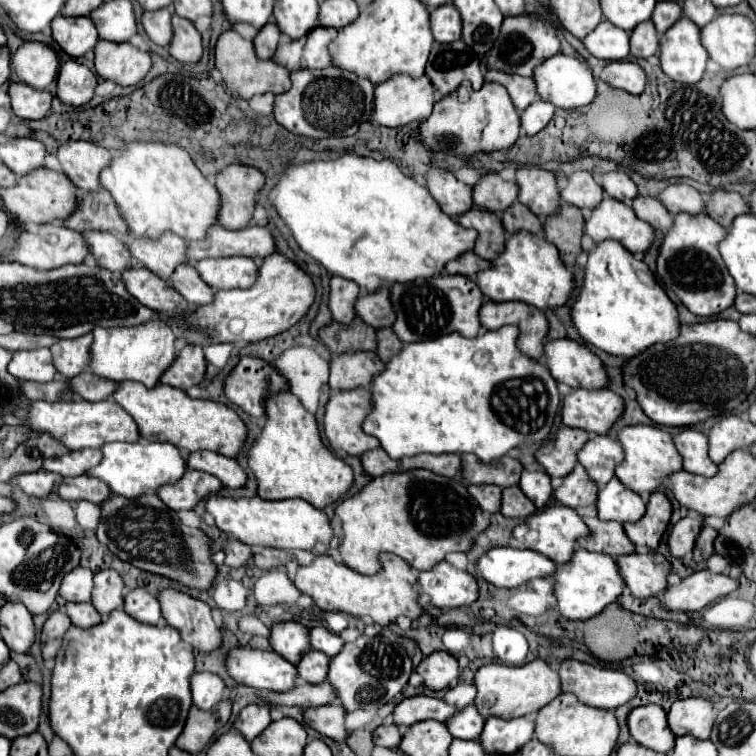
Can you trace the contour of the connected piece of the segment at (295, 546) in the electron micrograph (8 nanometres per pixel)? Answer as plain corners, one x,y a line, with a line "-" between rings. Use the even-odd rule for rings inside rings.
211,495
207,499
207,511
215,517
217,527
229,533
233,539
249,547
277,547
289,551
313,551
315,543
325,543
333,539
331,519
309,505
303,499
285,499
285,501
265,501
261,497
253,499
235,499
235,497
219,497

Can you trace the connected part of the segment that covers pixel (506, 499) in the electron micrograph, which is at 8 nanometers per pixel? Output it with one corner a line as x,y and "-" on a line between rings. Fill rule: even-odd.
511,487
503,491
503,505
501,505
501,513
505,517
513,517
513,519
527,519
529,515
533,515
537,511
537,507
521,493
519,487

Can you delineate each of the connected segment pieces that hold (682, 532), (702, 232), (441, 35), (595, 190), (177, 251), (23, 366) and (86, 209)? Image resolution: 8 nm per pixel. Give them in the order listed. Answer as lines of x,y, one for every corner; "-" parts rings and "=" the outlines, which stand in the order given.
699,515
699,517
685,517
673,527
669,541
667,541
673,557
685,557
693,551
695,539
701,533
703,523
705,523
705,517
=
679,213
675,217
675,225
663,239
657,259
657,275
661,277
665,289
675,293
681,299
681,303
695,315
701,317
719,315
735,301
737,295
735,281
719,255
719,243
725,237
727,229
713,221
707,213
699,215
=
443,5
431,11
431,33
439,43
451,43
461,39
461,17
453,5
=
577,171
567,179
567,187
561,189
561,199
579,207
579,209
595,209
603,201
603,187
593,179
589,171
=
165,233
159,241
147,241
145,237
137,237
133,241
127,241
127,247
131,255
141,261
141,265
145,265
163,281
171,279
177,265
189,263
187,241
173,233
=
35,349
35,351
17,351
13,353
13,361
9,363
9,373
17,379
29,379
29,381
51,381
57,373
53,365
51,351
=
107,191
79,193
79,199
81,205
67,221
63,221
65,227
71,227
79,233
83,231
109,231
115,235
129,233
129,227
111,193

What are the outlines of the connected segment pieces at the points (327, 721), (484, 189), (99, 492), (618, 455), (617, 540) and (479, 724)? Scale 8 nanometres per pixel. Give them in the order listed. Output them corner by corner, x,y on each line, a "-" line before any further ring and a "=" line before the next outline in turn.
321,705
321,707
311,707
303,711
303,721
313,727
317,733
343,743
347,739
347,731
343,725
345,711
341,705
=
487,173
475,187
473,187
473,201
477,207
503,213
509,205
517,201
519,185
511,181
503,181
497,173
=
79,475
79,477
67,477
63,485
59,487
59,497
65,501
91,501
101,505
111,497
109,485
105,485
101,479
95,479
91,475
=
595,435
579,451
579,463
587,469
591,479
603,487
615,477
615,465
623,463
625,453
609,435
=
585,519
591,529
591,537
579,539
579,545
587,551
607,553
611,557
623,557
635,553
635,545
627,537
625,529
617,521
601,521
601,519
=
467,705
467,707
459,709
459,713
455,711
455,715
445,721
445,725
453,737
479,739
479,733
483,731
483,725
485,725
485,719
479,715
475,705

